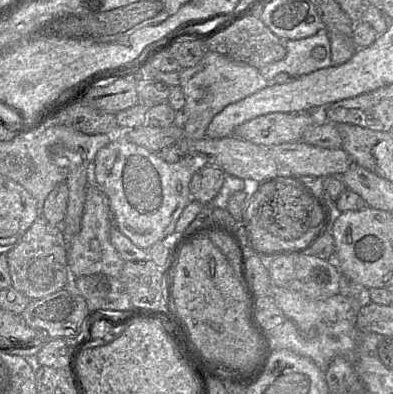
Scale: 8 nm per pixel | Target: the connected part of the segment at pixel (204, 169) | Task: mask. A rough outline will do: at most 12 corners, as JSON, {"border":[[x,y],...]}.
{"border":[[198,164],[190,196],[209,204],[219,193],[226,173]]}

